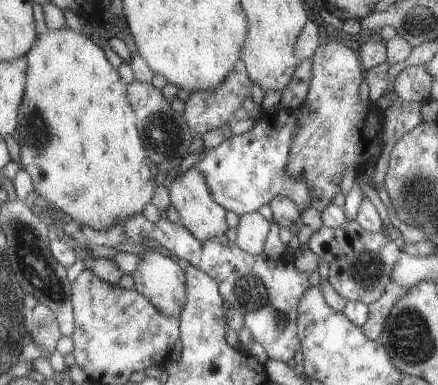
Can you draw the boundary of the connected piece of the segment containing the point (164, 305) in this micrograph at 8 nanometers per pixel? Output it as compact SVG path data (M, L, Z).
M142 251L138 256L138 266L129 273L134 291L148 298L164 316L178 318L184 305L184 270L156 251Z

